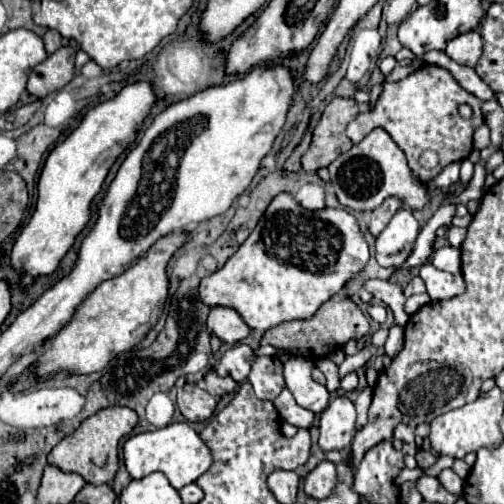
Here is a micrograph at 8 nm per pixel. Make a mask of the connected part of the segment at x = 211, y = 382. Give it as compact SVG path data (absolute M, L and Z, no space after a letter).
M209 370L205 374L205 384L207 384L207 392L213 396L223 396L237 388L237 382L233 382L233 378L221 378L215 374L215 370Z

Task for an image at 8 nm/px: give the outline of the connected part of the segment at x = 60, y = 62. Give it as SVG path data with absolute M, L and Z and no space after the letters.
M63 46L51 54L45 62L37 64L27 80L27 92L37 98L45 98L71 82L75 72L75 48Z

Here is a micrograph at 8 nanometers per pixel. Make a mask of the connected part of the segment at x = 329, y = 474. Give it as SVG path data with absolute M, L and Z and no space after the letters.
M323 460L305 476L305 494L317 500L327 498L333 492L335 482L337 482L335 464L329 460Z

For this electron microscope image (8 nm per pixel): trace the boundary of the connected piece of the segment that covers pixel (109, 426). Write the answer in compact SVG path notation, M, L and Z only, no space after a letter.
M111 406L99 410L95 416L81 422L81 426L71 434L65 436L47 456L51 466L57 466L61 472L75 472L89 484L111 484L117 468L119 468L119 440L127 436L137 424L137 414L125 406Z

